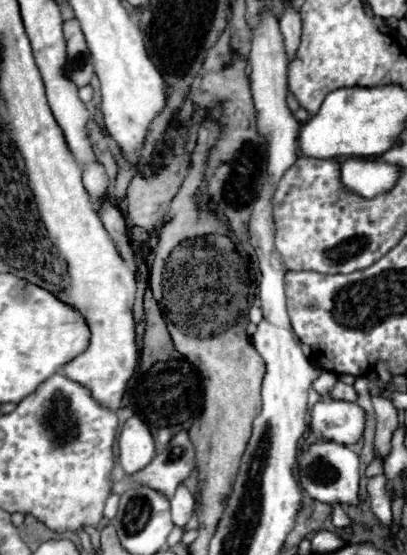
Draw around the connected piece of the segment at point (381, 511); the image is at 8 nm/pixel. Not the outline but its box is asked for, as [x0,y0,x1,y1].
[367,475,391,525]

